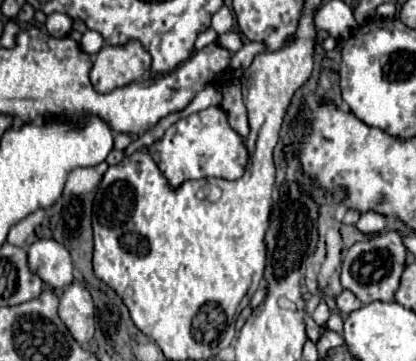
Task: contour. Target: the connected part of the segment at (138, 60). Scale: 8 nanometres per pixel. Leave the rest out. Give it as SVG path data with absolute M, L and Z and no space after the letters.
M137 40L125 46L103 46L91 68L91 84L99 94L109 94L115 88L141 80L151 64L151 56L137 44Z

